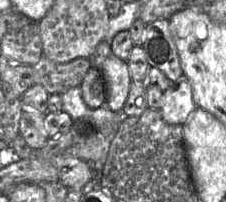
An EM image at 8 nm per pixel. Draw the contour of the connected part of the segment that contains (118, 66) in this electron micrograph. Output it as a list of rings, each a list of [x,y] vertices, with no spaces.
[[[111,53],[99,66],[106,85],[106,102],[113,111],[122,111],[128,97],[131,76],[127,61]]]

